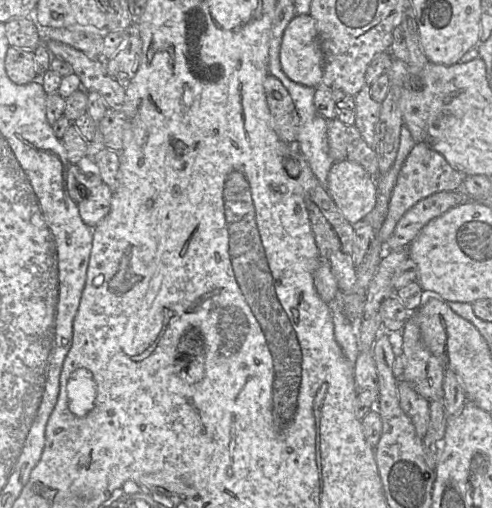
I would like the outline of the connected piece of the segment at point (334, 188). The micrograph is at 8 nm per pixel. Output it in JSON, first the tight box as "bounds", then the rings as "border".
{"bounds":[327,161,376,225],"border":[[[353,161],[334,162],[327,177],[327,191],[344,218],[358,225],[376,205],[376,180]]]}

